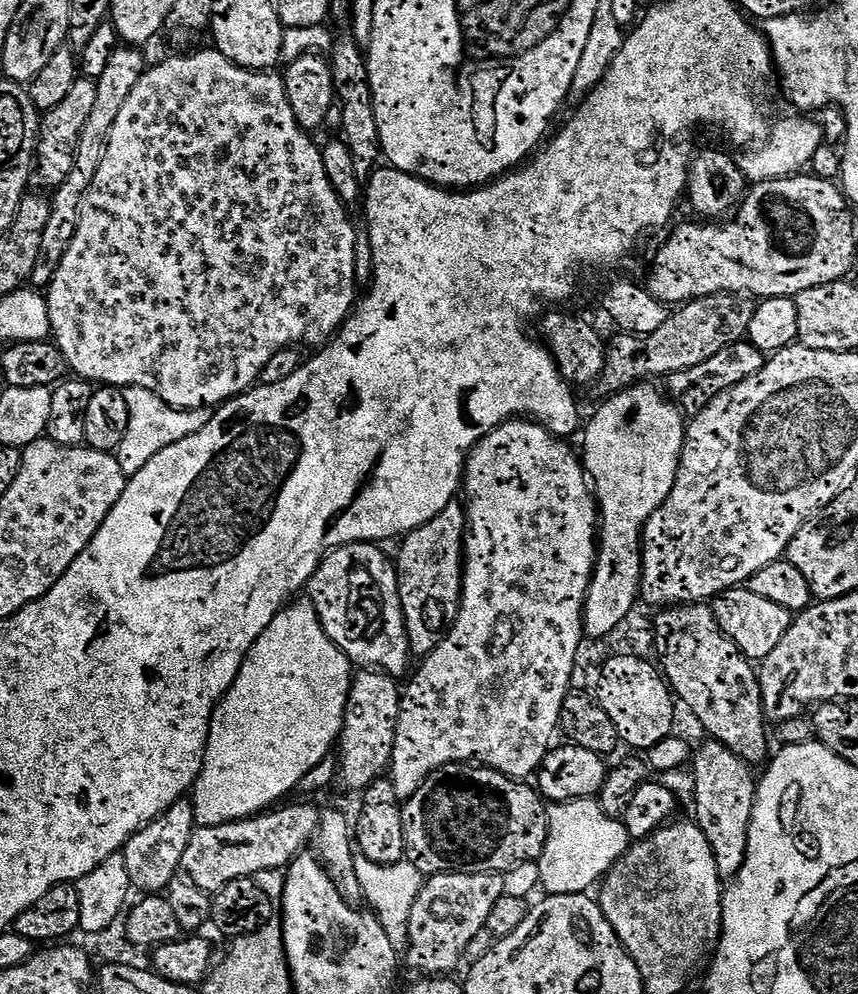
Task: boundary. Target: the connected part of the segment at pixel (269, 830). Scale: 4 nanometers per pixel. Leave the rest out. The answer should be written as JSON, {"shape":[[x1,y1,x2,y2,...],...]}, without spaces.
{"shape":[[287,804,232,824,197,827,186,846,186,854,178,861,179,867,184,867,183,875,194,887,215,894,226,882,234,882,243,876,256,878,262,871,287,869,307,849,304,847,313,843,320,831,321,814,321,809,312,804]]}

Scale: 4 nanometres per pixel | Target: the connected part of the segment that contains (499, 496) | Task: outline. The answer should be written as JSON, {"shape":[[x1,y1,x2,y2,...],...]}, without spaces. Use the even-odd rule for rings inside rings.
{"shape":[[513,418,499,424,490,434,482,437,464,461,462,500,466,505,466,531,464,533,464,591,460,594,460,612,442,643,423,657,420,669,411,673,412,681,402,688,400,717,394,738,394,750,390,765,390,779,400,798,407,798,422,786,422,782,434,770,447,764,475,762,485,768,493,768,513,780,527,781,528,775,539,769,553,747,552,739,558,736,562,702,573,687,572,675,578,671,575,655,579,643,584,640,584,603,592,572,596,569,598,547,598,505,590,491,590,480,584,471,581,457,571,448,567,439,546,431,542,425,527,418]]}

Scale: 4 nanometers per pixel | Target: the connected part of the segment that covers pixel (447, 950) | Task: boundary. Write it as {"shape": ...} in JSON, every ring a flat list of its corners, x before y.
{"shape":[[439,872,436,876,427,877,427,879,423,881,421,892,417,895,417,900,413,904,413,909,410,910,409,945,406,949,409,966,412,967,414,971,420,972,416,974,423,974,428,978,440,978,445,974,452,974,452,971,465,959,467,946,473,941,474,936,483,928,487,928,487,919,490,918,490,912,493,910,494,904,505,896,503,882,504,877,498,872]]}

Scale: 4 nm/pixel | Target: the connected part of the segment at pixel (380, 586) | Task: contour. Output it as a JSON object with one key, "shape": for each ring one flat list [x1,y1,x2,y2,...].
{"shape":[[372,542,343,544,341,548,329,552,318,570,314,570,314,574,308,579,306,595,318,614,324,633,348,655,353,665,364,670,379,670,393,678,400,678,404,671,409,671,408,660,410,661,412,656,412,648,408,644,408,631,404,625,396,565,390,556,388,560,387,554,380,548,383,547]]}

